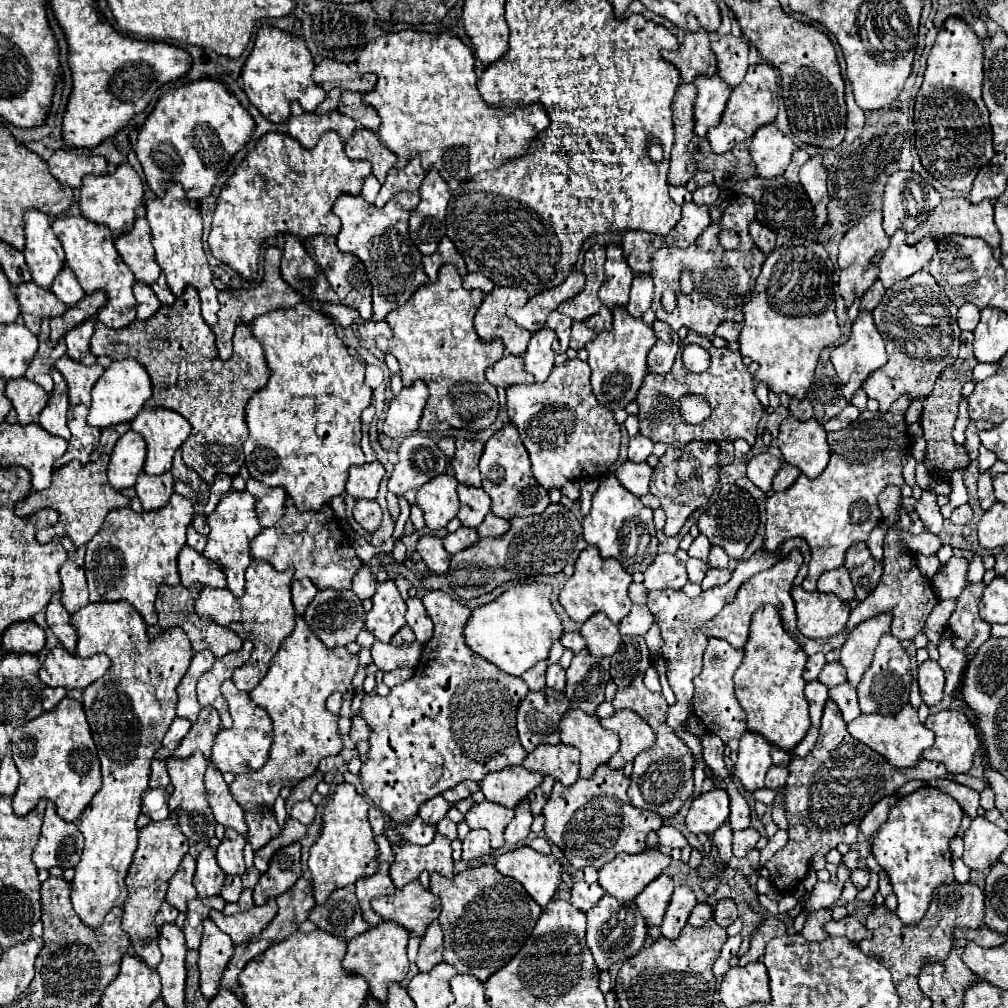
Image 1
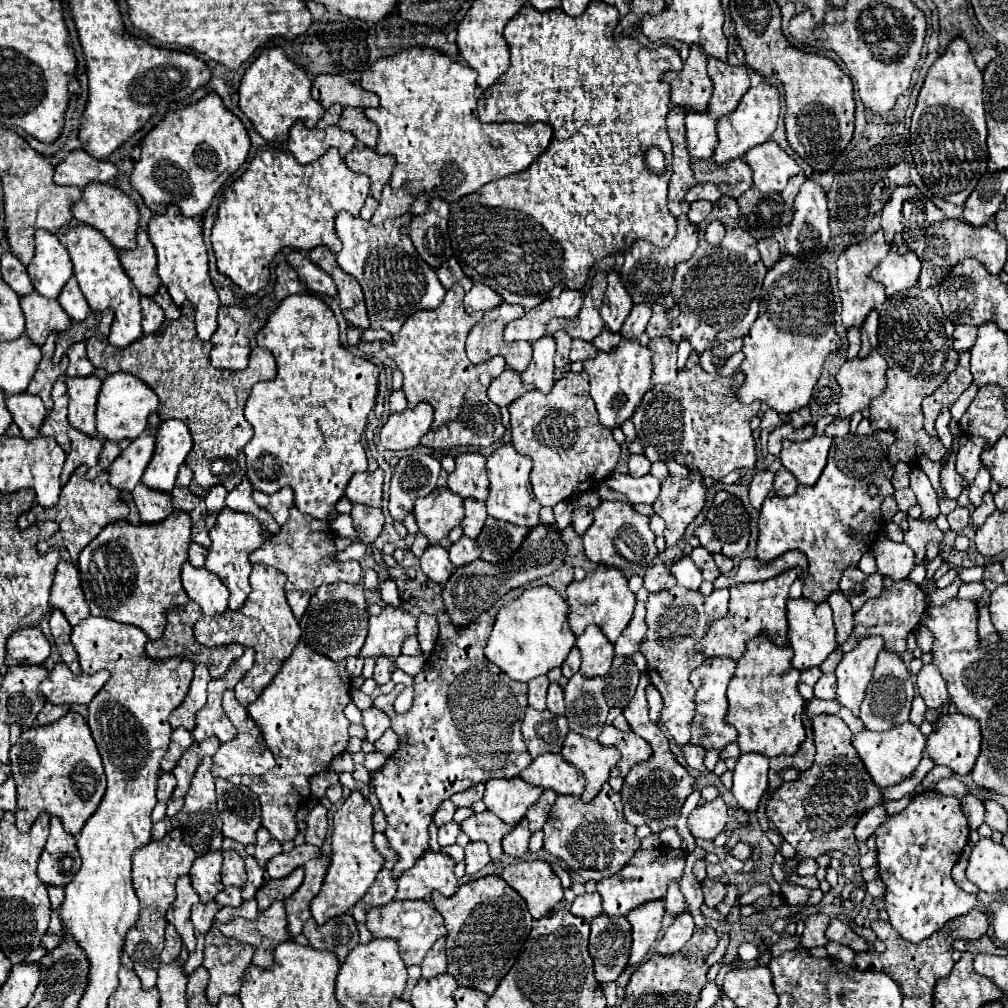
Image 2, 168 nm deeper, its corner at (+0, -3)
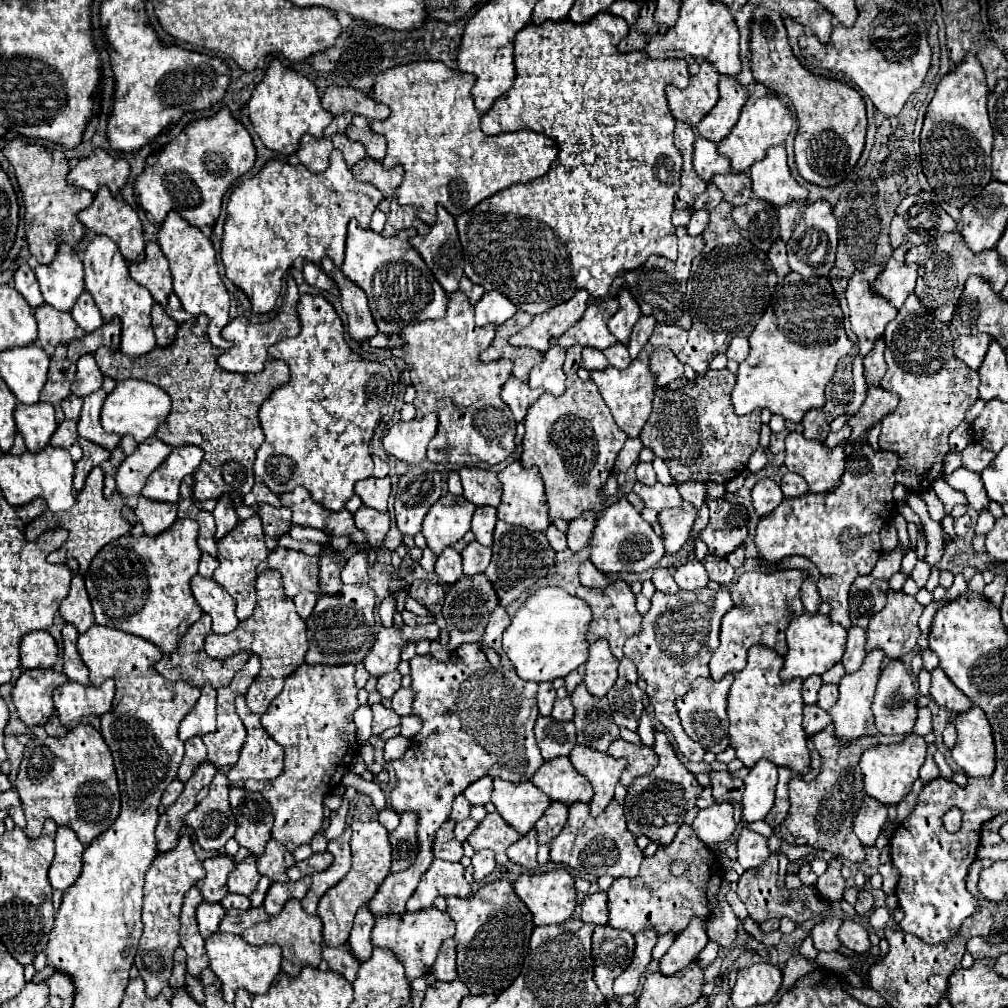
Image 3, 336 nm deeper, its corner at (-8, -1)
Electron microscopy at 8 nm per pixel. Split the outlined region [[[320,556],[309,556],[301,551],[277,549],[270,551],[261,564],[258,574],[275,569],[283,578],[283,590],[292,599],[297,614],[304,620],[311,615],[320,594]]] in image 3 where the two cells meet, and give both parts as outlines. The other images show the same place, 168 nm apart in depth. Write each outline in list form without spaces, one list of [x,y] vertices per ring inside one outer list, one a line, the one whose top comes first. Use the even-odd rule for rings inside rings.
[[[277,549],[270,551],[261,564],[258,574],[266,569],[275,569],[283,578],[283,590],[288,598],[303,591],[320,594],[320,556],[309,556],[301,551]]]
[[[303,591],[295,595],[292,601],[296,607],[297,614],[301,616],[301,618],[304,620],[308,619],[315,607],[315,604],[317,604],[318,596],[318,593],[308,591]]]

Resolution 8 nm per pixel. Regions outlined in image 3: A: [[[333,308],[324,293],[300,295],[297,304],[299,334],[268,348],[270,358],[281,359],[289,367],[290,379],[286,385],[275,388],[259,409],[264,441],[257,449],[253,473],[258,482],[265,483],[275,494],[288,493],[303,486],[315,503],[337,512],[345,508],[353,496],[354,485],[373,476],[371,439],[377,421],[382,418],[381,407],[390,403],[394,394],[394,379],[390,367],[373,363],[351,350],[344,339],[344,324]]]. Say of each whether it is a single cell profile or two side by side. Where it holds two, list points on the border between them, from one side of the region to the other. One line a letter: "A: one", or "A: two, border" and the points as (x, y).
A: one

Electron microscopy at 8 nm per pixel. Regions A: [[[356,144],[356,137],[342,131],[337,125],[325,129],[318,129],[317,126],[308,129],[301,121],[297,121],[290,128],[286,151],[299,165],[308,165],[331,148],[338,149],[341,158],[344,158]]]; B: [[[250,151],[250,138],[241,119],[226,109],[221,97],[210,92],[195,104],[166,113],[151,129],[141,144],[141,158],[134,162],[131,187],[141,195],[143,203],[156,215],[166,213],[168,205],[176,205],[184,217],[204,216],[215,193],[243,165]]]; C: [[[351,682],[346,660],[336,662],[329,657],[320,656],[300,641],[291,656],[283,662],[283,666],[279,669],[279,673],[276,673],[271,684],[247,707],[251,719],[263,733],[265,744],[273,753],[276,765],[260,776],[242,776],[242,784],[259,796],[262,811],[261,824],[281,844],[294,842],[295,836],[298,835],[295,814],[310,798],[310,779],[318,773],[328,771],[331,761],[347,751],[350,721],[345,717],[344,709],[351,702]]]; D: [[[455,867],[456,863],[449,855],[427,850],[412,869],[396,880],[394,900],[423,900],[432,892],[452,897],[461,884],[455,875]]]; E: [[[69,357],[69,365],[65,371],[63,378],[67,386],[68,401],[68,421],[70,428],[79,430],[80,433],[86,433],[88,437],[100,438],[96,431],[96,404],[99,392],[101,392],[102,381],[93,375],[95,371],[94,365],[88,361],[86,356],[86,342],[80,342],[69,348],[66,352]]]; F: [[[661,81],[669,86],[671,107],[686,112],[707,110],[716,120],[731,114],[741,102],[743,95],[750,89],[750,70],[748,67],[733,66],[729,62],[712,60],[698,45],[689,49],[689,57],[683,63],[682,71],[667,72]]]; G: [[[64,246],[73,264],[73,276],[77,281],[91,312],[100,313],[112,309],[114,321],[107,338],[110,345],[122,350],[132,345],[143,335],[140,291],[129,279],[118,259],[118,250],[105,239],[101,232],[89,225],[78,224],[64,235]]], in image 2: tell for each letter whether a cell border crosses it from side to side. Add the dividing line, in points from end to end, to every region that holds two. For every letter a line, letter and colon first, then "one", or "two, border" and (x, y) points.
A: one
B: one
C: one
D: one
E: two, border (92, 374), (78, 376), (65, 377)
F: two, border (709, 59), (707, 61), (707, 74), (712, 83), (712, 91), (706, 106), (707, 109)
G: one

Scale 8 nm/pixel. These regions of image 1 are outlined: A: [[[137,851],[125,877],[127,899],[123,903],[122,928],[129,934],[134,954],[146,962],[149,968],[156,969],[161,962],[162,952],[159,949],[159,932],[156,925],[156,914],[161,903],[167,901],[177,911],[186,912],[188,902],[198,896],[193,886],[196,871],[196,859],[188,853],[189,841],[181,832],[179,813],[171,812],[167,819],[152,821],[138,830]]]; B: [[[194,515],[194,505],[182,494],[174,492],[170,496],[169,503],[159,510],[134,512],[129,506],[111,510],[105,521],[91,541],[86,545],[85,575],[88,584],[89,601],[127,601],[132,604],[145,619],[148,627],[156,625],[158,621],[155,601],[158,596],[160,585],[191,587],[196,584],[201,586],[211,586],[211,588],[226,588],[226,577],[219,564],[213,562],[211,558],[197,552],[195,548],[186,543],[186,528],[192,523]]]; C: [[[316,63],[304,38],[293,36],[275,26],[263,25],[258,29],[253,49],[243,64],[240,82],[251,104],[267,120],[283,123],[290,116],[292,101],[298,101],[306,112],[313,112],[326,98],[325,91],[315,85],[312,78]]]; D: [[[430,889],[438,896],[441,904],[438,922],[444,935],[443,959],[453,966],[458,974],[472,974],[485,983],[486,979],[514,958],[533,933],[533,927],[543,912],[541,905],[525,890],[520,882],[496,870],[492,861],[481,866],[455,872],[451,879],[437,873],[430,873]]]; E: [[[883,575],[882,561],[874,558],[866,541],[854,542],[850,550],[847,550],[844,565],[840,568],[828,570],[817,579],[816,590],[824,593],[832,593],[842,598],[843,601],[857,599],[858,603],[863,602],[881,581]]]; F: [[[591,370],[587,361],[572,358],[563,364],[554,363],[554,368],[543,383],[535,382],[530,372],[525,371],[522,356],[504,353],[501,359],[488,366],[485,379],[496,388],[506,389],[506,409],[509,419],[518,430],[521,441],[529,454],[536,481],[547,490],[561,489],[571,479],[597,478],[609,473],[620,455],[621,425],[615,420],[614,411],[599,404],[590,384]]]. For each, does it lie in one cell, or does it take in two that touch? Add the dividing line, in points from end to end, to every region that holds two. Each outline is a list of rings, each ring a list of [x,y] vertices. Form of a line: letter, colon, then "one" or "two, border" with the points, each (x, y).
A: two, border (188, 853), (180, 860), (176, 870), (168, 880), (165, 900)
B: two, border (185, 542), (177, 554), (176, 561), (180, 582)
C: one
D: one
E: two, border (844, 565), (850, 576), (853, 593), (856, 598)
F: two, border (534, 382), (513, 383), (506, 388)

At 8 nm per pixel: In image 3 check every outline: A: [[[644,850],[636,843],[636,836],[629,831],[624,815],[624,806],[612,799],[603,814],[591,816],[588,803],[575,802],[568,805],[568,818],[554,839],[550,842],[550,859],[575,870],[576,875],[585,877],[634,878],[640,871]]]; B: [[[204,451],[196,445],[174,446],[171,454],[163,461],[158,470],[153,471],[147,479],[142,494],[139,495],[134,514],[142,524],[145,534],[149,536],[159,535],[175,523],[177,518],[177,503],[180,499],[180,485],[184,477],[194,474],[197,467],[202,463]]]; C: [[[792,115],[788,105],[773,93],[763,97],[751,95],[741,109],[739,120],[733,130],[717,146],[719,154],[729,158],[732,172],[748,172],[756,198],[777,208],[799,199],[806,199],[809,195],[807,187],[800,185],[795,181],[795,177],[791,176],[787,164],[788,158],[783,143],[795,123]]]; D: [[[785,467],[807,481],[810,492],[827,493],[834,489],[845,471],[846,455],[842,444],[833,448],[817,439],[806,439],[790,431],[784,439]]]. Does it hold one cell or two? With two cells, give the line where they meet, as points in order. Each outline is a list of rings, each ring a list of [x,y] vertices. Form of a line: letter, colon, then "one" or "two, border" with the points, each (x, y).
A: one
B: two, border (142, 495), (156, 501), (177, 502)
C: two, border (782, 144), (772, 146), (748, 171)
D: one

